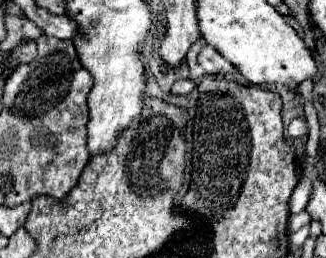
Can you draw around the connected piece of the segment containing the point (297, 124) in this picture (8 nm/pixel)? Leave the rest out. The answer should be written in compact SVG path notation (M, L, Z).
M295 118L291 120L291 124L287 126L287 132L291 138L307 138L309 136L309 126L305 118Z

